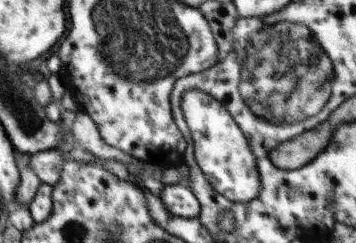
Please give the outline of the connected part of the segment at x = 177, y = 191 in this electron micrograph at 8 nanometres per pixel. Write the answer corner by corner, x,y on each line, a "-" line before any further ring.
186,183
163,186
159,198
174,216
191,219
198,218
201,213
200,202

